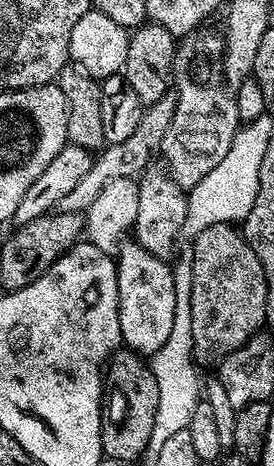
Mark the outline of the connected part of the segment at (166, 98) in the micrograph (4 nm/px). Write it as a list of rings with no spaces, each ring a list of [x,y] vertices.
[[[169,91],[165,95],[161,95],[161,99],[157,99],[157,103],[146,106],[141,115],[141,123],[137,123],[133,135],[129,135],[129,139],[121,139],[121,143],[107,145],[92,160],[89,172],[81,179],[81,183],[77,183],[77,187],[73,187],[73,191],[69,191],[69,195],[65,195],[65,199],[61,199],[58,208],[65,213],[83,213],[91,206],[93,199],[97,199],[97,195],[101,195],[101,187],[105,187],[105,183],[113,183],[113,179],[125,179],[126,177],[138,178],[143,170],[152,164],[151,156],[154,153],[156,156],[160,152],[165,135],[169,131],[169,123],[173,123],[173,111],[176,103],[177,93]]]

